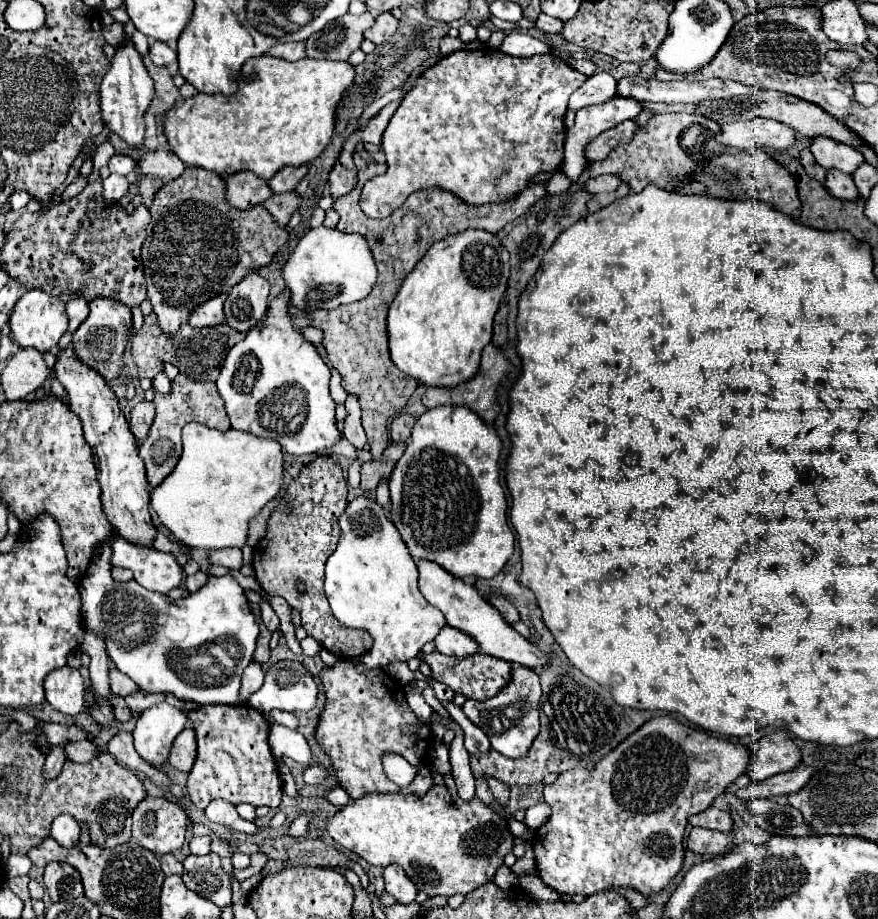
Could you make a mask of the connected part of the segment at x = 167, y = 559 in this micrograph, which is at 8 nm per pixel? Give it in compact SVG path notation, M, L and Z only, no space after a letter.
M124 539L112 541L110 565L130 569L144 589L162 595L178 587L182 581L182 567L176 563L174 555L156 551L154 547L132 545Z

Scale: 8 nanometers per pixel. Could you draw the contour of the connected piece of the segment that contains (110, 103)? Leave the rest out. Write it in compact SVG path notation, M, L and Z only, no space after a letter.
M130 37L126 39L126 47L116 49L110 71L104 75L100 85L100 115L102 123L110 133L116 133L128 145L138 147L144 141L144 113L154 99L154 83L142 63L140 53L134 49Z

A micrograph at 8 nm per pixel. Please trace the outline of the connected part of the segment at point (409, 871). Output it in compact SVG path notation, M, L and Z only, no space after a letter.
M434 785L434 789L430 789L420 799L416 795L404 793L370 793L356 801L350 801L336 815L328 817L326 831L340 847L360 855L374 867L388 867L390 863L400 865L410 881L430 897L450 897L454 893L466 895L476 887L492 881L496 869L504 865L504 855L514 847L514 837L508 831L504 817L494 813L478 797L474 797L472 801L458 799L458 803L452 805L448 787L442 785Z

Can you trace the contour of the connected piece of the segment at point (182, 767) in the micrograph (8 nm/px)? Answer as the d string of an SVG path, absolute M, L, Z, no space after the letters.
M188 727L174 741L174 747L170 751L168 763L178 771L186 771L188 773L192 769L192 765L194 765L194 759L196 759L196 733Z

